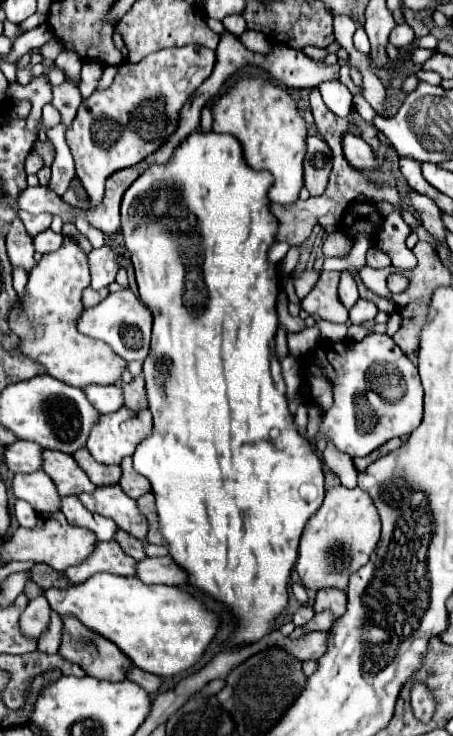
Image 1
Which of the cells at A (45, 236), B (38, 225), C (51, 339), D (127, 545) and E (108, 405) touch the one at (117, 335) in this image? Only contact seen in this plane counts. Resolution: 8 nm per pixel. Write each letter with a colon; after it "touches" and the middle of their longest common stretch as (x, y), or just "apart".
A: apart
B: apart
C: touches (97, 338)
D: apart
E: apart

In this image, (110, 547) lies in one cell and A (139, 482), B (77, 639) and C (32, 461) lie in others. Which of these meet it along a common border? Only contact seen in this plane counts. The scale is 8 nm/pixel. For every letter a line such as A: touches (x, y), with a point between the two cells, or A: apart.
A: apart
B: apart
C: apart

